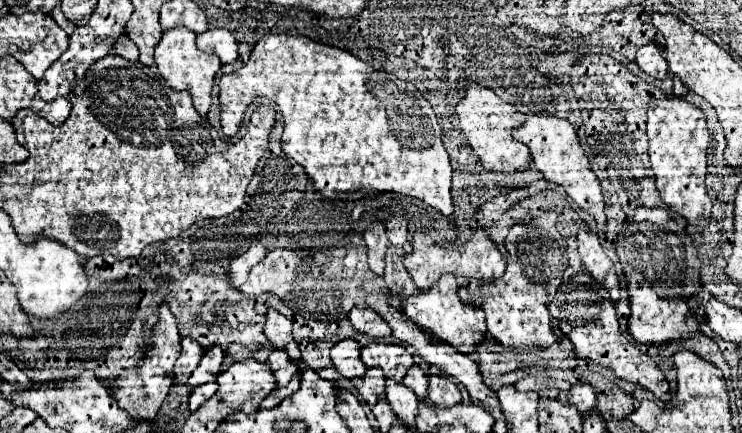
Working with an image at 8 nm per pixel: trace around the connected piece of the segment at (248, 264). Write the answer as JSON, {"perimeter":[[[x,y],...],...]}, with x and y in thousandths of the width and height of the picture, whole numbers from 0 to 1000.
{"perimeter":[[[342,564],[340,573],[334,573],[334,582],[329,582],[329,587],[321,591],[321,596],[315,596],[313,610],[310,610],[310,619],[305,624],[305,633],[310,637],[310,656],[313,656],[315,665],[323,665],[323,661],[332,651],[337,619],[345,614],[348,605],[353,605],[356,591],[358,591],[356,568],[353,568],[353,564]]]}

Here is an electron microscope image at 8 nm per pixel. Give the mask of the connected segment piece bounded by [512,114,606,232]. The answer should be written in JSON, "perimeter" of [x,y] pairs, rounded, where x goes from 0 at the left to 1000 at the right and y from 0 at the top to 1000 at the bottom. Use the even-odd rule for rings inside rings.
{"perimeter":[[[714,263],[709,273],[706,291],[690,300],[690,319],[695,319],[698,328],[704,328],[714,342],[720,388],[728,393],[739,420],[755,425],[763,439],[763,448],[776,467],[779,480],[784,480],[801,499],[806,531],[814,536],[817,494],[814,494],[814,462],[811,462],[811,443],[809,443],[809,416],[803,411],[803,402],[795,388],[795,374],[782,337],[774,291],[757,273],[747,273],[747,268],[736,268],[736,263]]]}

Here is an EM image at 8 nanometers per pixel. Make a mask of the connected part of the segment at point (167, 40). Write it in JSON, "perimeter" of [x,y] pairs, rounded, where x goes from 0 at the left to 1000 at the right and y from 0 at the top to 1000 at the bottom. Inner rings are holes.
{"perimeter":[[[243,60],[221,74],[216,102],[210,106],[208,134],[210,134],[210,152],[213,152],[216,176],[226,189],[226,199],[232,208],[256,212],[256,222],[261,231],[261,249],[267,254],[270,268],[278,268],[283,254],[283,212],[288,199],[288,180],[296,166],[299,143],[288,125],[278,125],[278,120],[267,115],[264,111],[264,79],[259,79],[251,65],[243,65]]]}

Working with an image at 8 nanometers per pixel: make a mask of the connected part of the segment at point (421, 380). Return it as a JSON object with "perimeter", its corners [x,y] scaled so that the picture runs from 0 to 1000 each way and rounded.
{"perimeter":[[[555,845],[555,850],[553,850],[553,864],[544,873],[544,887],[550,887],[553,901],[555,901],[558,910],[563,910],[566,924],[574,924],[577,868],[574,868],[563,845]]]}

